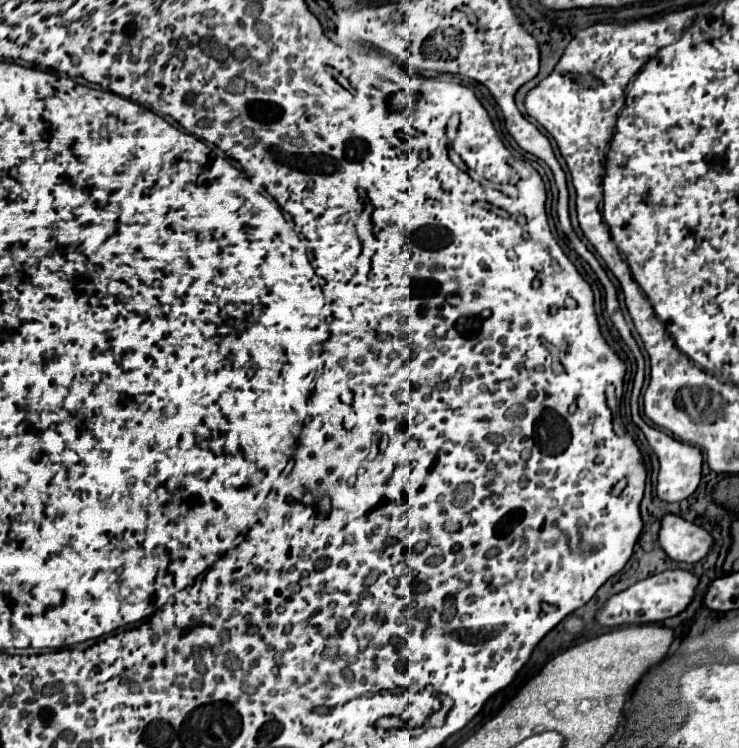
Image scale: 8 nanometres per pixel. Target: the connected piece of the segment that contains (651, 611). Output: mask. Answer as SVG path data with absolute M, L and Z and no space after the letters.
M669 569L669 571L657 573L653 577L637 581L635 585L627 587L625 591L609 597L605 601L605 605L597 611L595 623L601 625L601 627L617 627L617 625L655 623L655 621L663 621L667 617L675 617L693 599L697 583L699 583L699 579L693 573L683 571L683 569Z

